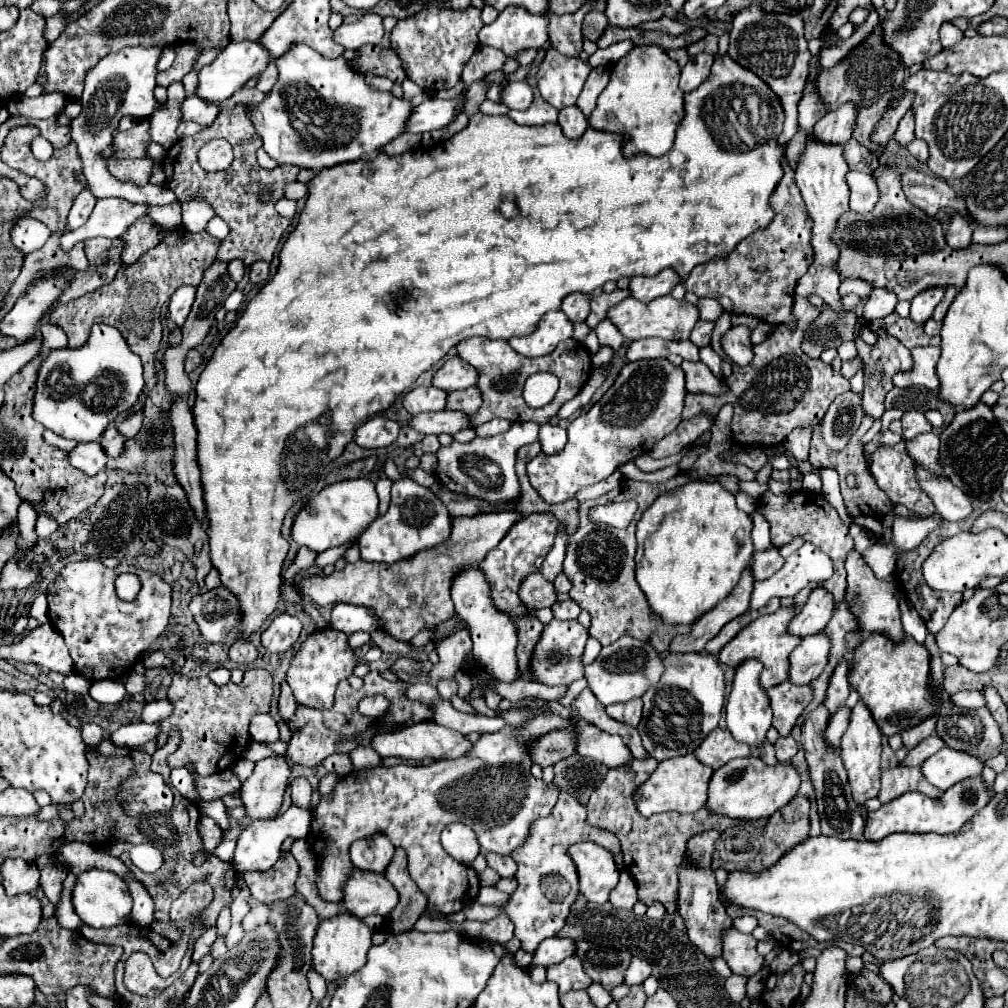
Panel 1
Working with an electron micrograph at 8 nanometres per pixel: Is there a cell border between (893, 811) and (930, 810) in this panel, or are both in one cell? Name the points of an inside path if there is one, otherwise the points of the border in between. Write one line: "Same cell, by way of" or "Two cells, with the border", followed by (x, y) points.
Same cell, by way of (912, 815)

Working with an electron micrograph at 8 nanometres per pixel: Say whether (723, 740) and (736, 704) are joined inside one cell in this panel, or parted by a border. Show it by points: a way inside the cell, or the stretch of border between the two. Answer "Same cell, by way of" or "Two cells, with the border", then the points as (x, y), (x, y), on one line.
Two cells, with the border (727, 729), (733, 734), (733, 737), (737, 741), (742, 741), (743, 743), (750, 745), (754, 750)

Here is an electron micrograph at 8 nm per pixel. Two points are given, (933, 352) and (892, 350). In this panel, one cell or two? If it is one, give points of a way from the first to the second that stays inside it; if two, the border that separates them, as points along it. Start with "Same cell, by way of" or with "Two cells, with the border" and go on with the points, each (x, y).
Two cells, with the border (894, 388), (892, 384), (894, 374), (913, 368), (910, 350)

